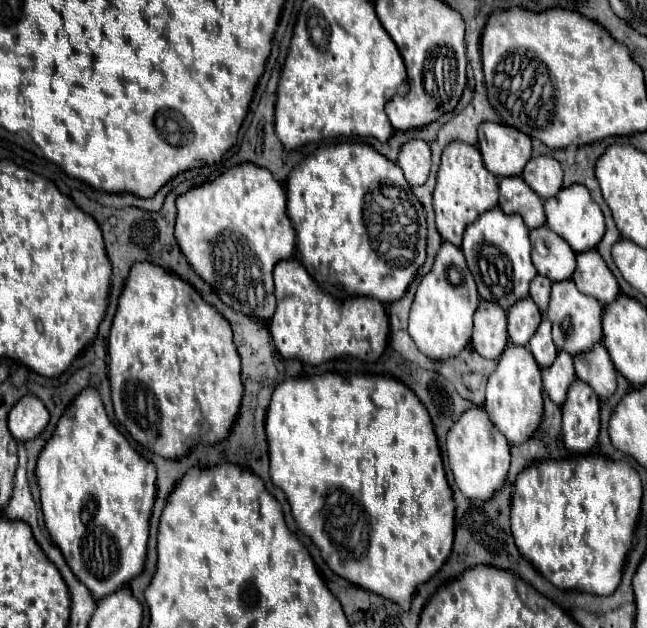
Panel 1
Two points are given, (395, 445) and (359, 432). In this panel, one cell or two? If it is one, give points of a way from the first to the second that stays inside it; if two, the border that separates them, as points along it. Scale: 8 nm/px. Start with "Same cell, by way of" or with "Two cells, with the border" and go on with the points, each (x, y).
Same cell, by way of (393, 451)

